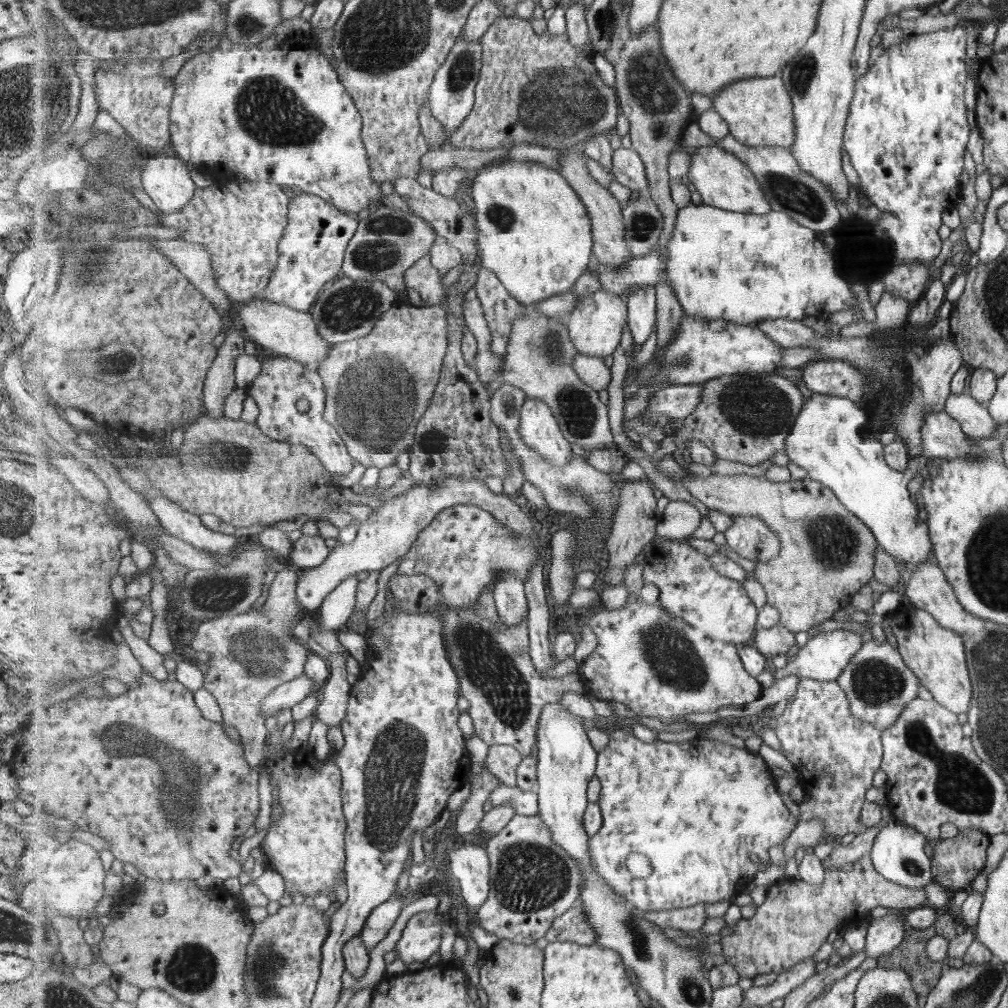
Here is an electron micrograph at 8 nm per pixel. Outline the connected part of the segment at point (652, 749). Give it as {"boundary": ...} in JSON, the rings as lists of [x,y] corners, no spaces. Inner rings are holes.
{"boundary":[[[617,730],[615,734],[610,736],[608,747],[598,753],[598,765],[596,768],[596,776],[602,782],[602,793],[598,803],[602,808],[604,823],[601,830],[590,837],[590,851],[592,852],[591,860],[593,868],[605,877],[605,880],[617,891],[617,894],[623,895],[630,905],[645,912],[655,912],[662,910],[680,909],[681,907],[690,907],[701,903],[715,904],[728,900],[731,896],[735,896],[741,892],[747,885],[752,882],[753,876],[757,876],[757,872],[761,871],[761,864],[771,865],[773,859],[770,857],[770,851],[774,846],[788,840],[790,834],[796,829],[799,819],[795,818],[789,810],[789,806],[785,804],[785,795],[778,789],[777,779],[771,773],[771,769],[761,758],[759,753],[752,753],[737,744],[723,744],[719,740],[694,739],[688,742],[662,742],[656,739],[652,743],[647,744],[643,740],[639,740],[635,734],[625,732],[625,730]],[[639,852],[645,854],[651,860],[653,872],[647,878],[637,878],[629,872],[627,868],[627,858],[629,854]],[[751,856],[757,856],[760,864],[757,866],[753,862]]]}

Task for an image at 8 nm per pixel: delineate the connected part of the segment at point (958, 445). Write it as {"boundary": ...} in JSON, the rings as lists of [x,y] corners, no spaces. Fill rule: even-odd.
{"boundary":[[[944,409],[924,414],[924,424],[921,428],[923,433],[923,456],[925,458],[976,459],[983,452],[969,445],[964,431],[960,429],[960,423],[948,415]]]}

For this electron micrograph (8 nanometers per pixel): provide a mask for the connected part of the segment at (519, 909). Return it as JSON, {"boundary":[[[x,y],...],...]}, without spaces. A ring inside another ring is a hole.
{"boundary":[[[541,814],[517,815],[485,844],[491,862],[491,888],[487,902],[478,909],[480,926],[499,939],[535,944],[546,936],[555,919],[580,898],[584,884],[581,863],[559,846]]]}

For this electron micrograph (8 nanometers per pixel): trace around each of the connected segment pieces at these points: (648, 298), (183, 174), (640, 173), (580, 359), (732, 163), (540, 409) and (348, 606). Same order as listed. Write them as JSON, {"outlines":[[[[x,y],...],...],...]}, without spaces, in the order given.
{"outlines":[[[[640,285],[628,299],[628,324],[633,341],[640,346],[653,334],[657,322],[657,289]]],[[[171,150],[157,156],[142,158],[141,181],[146,194],[153,200],[159,210],[171,214],[183,210],[196,196],[195,182],[189,171],[192,165],[176,156]]],[[[619,147],[614,151],[613,172],[620,184],[640,192],[648,194],[649,178],[641,155],[631,148]]],[[[578,353],[575,361],[573,361],[573,368],[580,375],[583,383],[597,390],[597,392],[608,390],[613,380],[611,367],[607,368],[603,357],[590,357]]],[[[716,144],[698,148],[691,157],[693,162],[688,178],[701,194],[704,204],[738,213],[762,215],[773,211],[757,176],[737,155]]],[[[526,399],[521,409],[519,432],[532,449],[552,463],[564,464],[573,454],[553,409],[541,399]]],[[[353,575],[331,592],[320,607],[321,629],[323,631],[341,631],[349,628],[357,604],[359,580]]]]}

